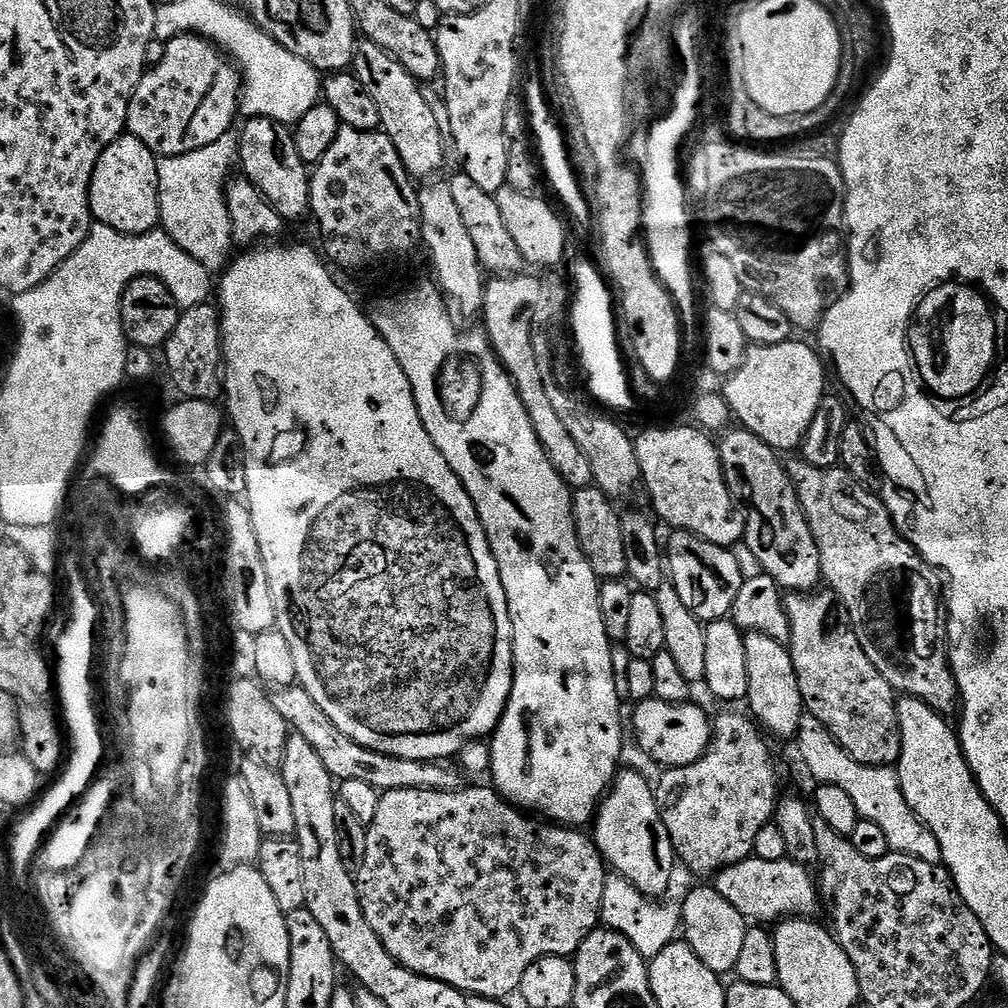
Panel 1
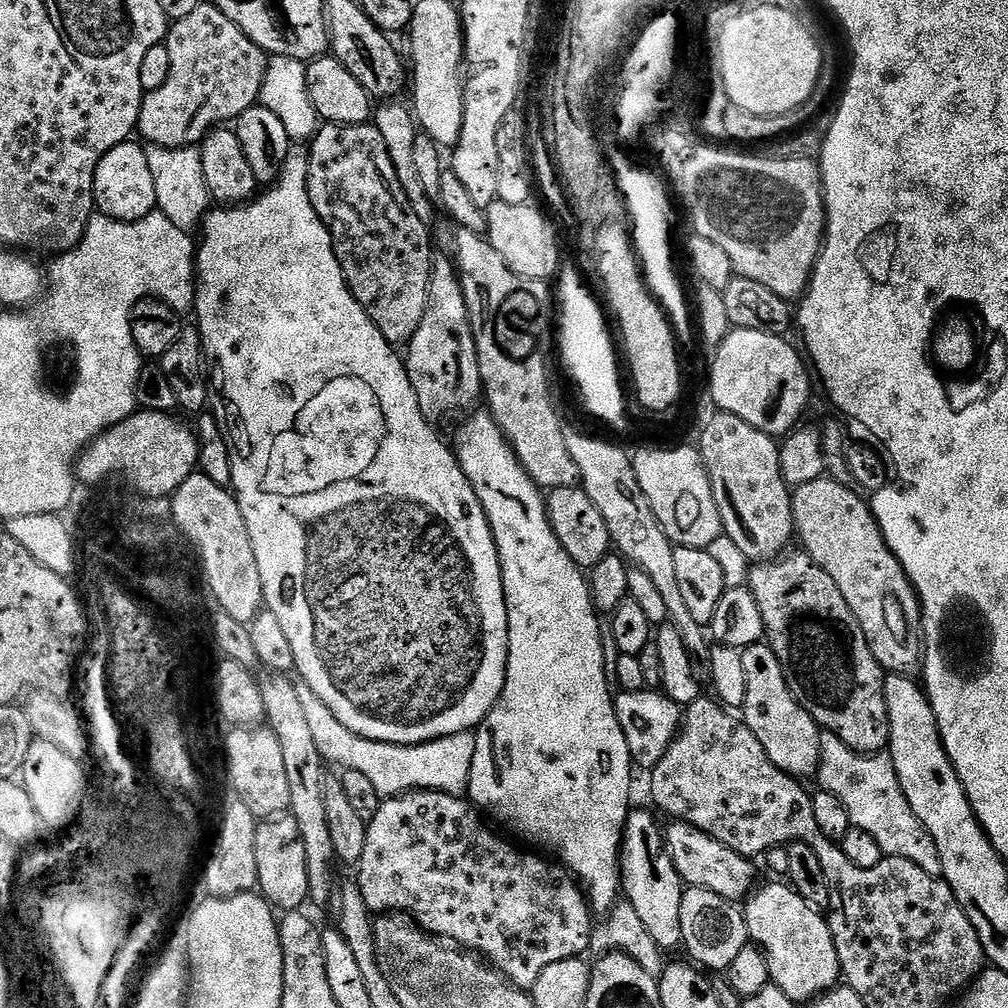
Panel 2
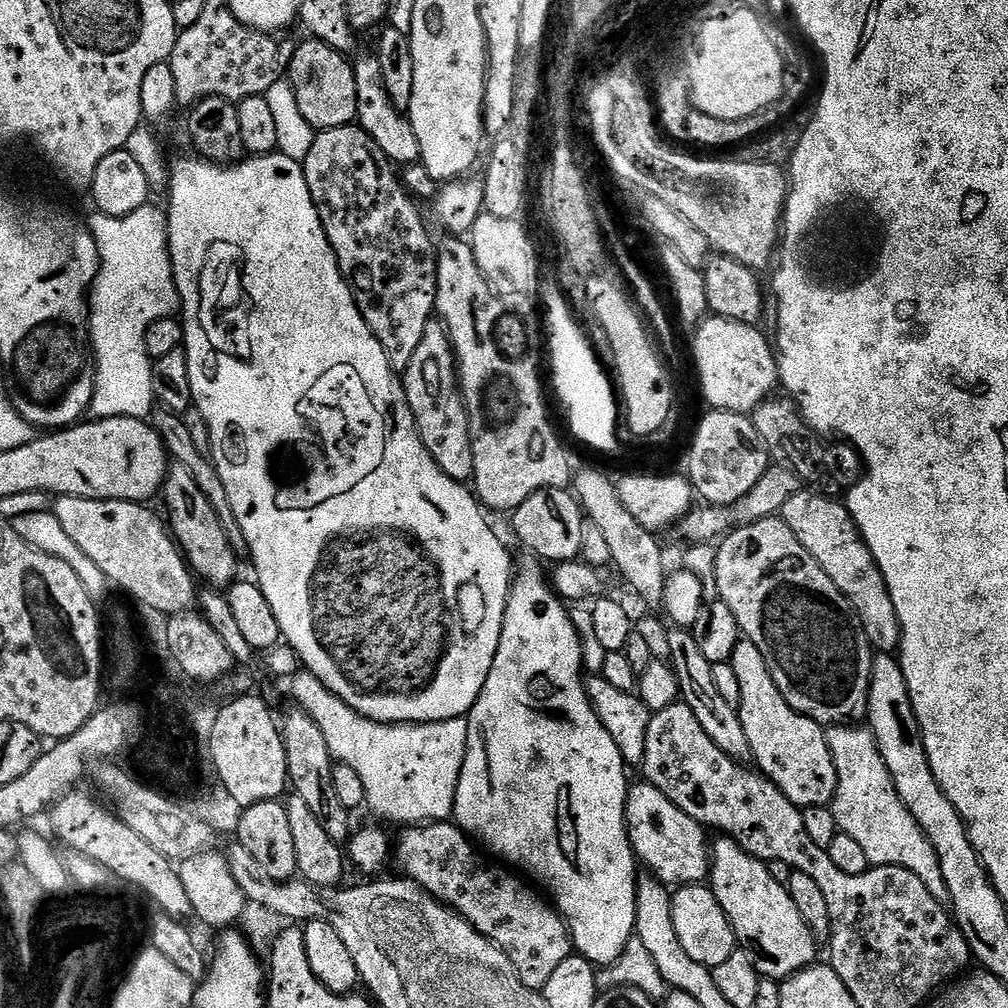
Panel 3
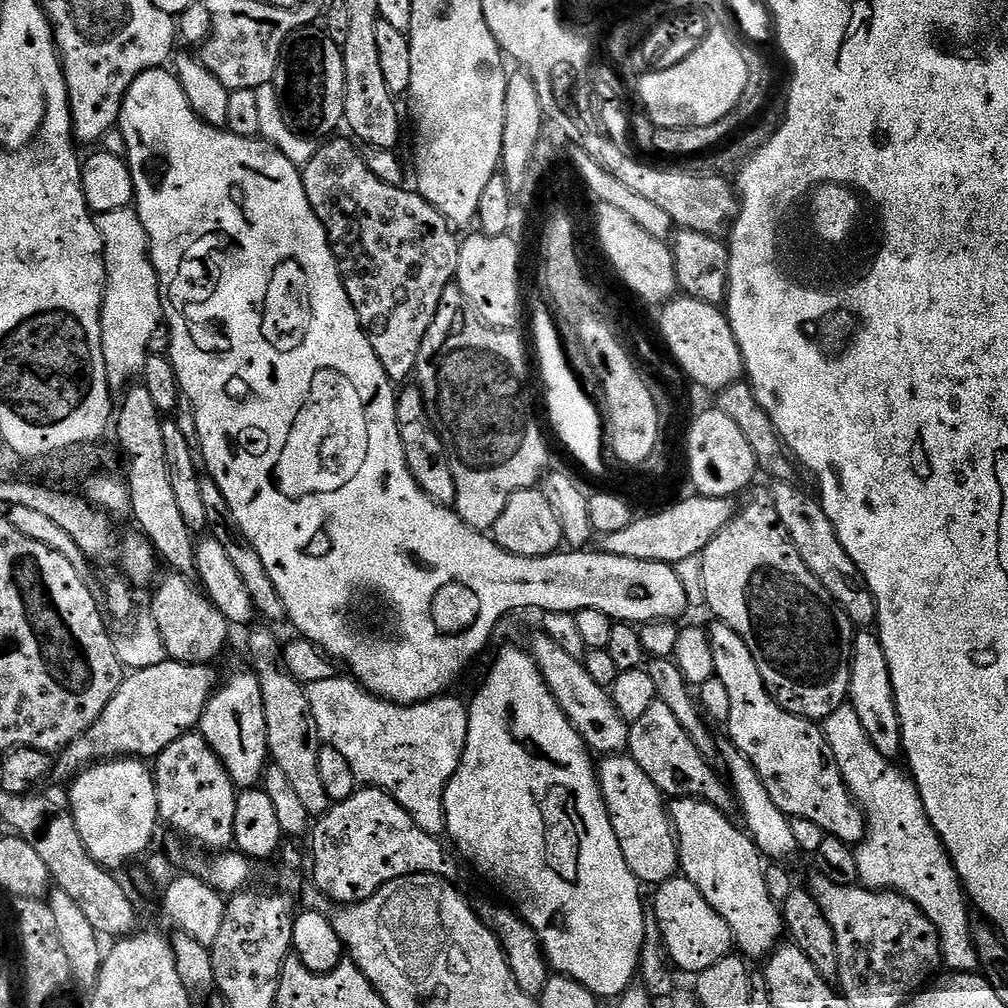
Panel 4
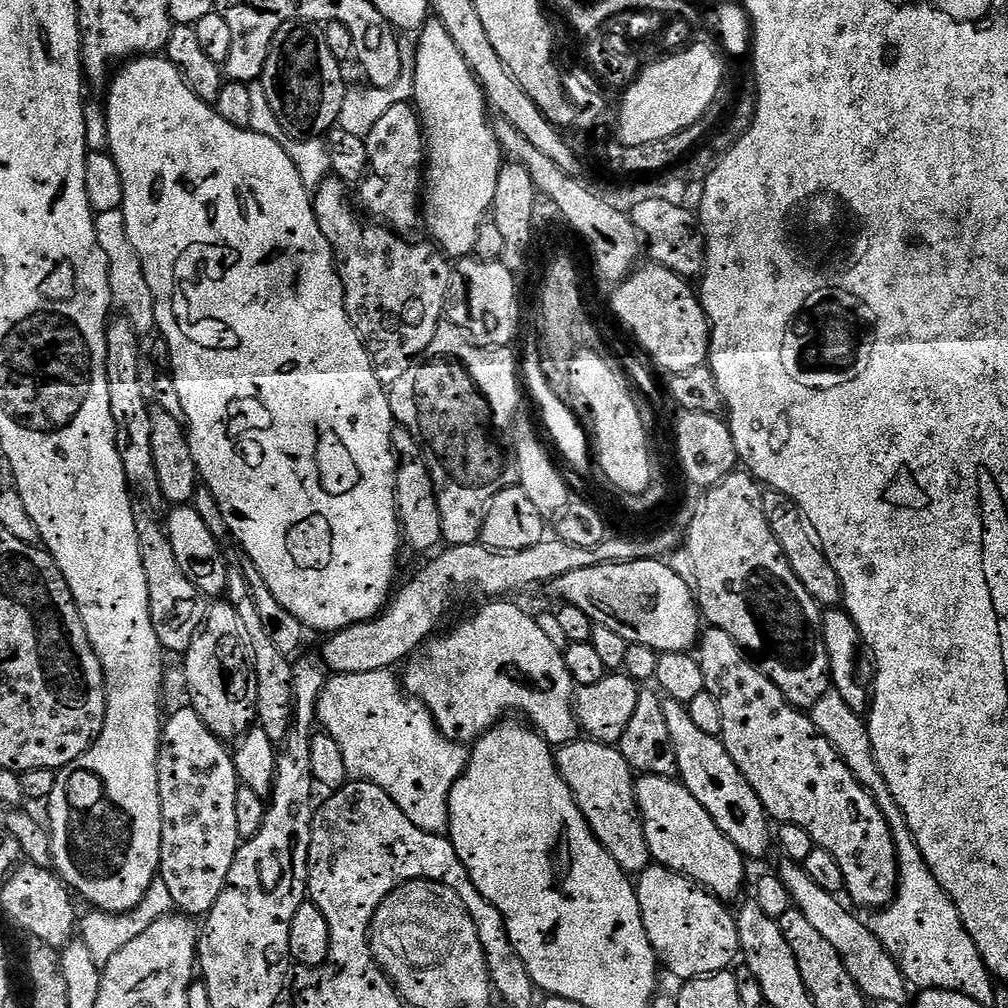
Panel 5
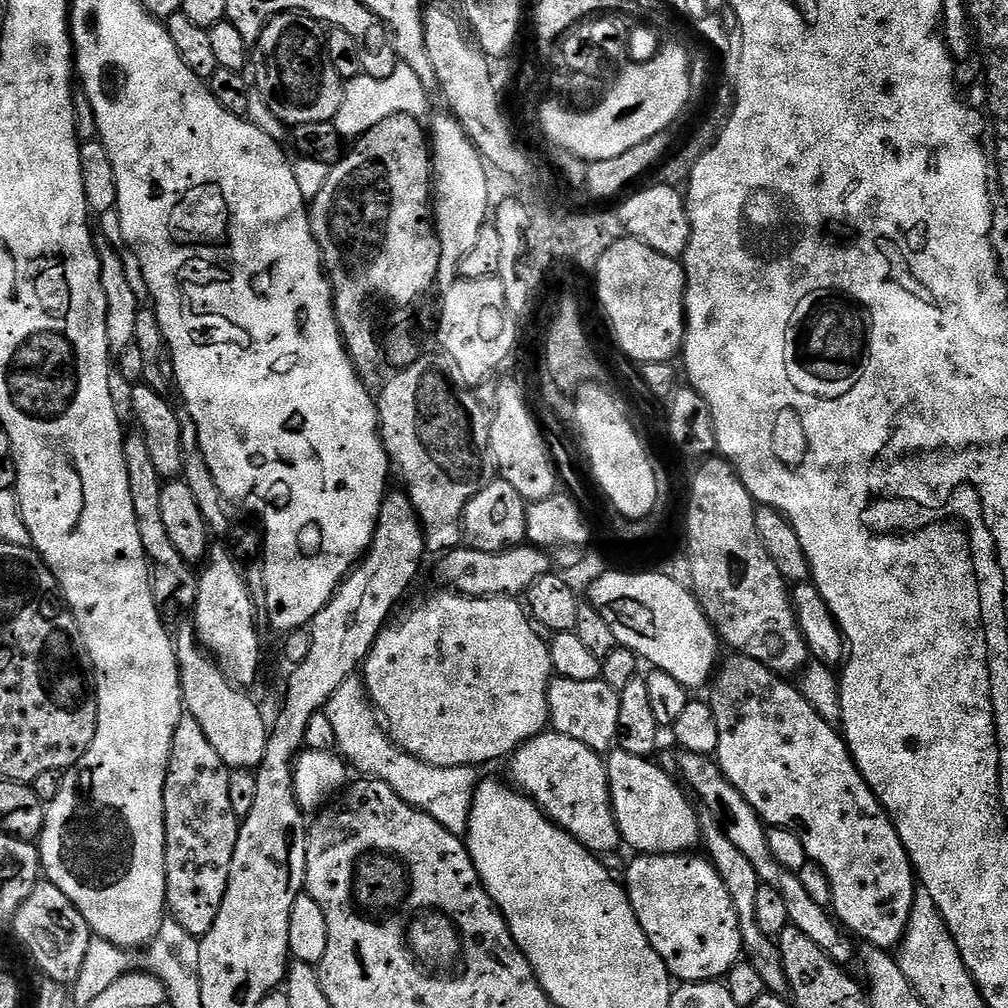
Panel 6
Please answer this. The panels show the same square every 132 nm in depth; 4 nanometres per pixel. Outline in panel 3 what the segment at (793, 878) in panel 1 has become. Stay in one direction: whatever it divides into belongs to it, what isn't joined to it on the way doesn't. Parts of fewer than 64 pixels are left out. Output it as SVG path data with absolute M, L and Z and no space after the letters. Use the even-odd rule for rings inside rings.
M647 782L633 783L628 790L626 802L626 826L628 840L632 851L636 853L637 861L649 868L651 875L665 886L683 886L686 884L704 884L710 876L710 839L704 825L700 824L686 810L678 810L662 790Z

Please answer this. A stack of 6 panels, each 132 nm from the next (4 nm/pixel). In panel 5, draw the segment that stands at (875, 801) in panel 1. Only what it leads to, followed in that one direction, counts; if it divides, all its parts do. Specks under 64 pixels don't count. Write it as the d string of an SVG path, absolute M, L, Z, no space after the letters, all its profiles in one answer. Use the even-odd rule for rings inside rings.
M830 690L814 702L810 710L814 726L827 738L830 746L846 762L850 774L876 800L882 810L886 822L892 828L892 837L896 843L896 861L900 867L900 883L896 885L896 899L879 913L870 927L874 935L882 942L882 946L894 958L894 962L902 970L905 981L916 990L937 988L961 992L974 998L982 1006L996 1003L994 977L984 964L982 954L978 954L978 946L974 946L974 938L964 928L962 918L958 914L958 906L946 894L946 890L934 878L930 866L926 866L926 858L922 858L922 850L918 850L918 842L912 836L910 826L894 800L874 758L872 734L868 730L865 717L861 713L850 710L842 694Z

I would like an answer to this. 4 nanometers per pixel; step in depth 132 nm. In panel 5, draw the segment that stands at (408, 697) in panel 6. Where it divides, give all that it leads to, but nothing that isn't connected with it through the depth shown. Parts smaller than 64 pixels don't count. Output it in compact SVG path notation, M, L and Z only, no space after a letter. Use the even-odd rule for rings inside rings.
M508 602L485 603L488 605L486 605L477 616L472 616L469 620L462 621L453 632L446 633L441 640L436 640L437 638L429 639L424 647L403 665L402 671L404 671L404 676L402 672L402 683L409 695L417 697L423 704L427 705L432 716L436 719L436 725L440 727L440 732L443 733L448 740L475 742L479 740L484 733L490 731L493 725L500 722L501 718L507 713L504 712L507 708L518 708L522 713L526 714L527 717L525 717L525 719L549 744L553 746L570 744L581 735L582 729L580 723L576 721L576 705L574 703L578 685L572 680L570 670L564 661L563 651L560 651L560 649L554 646L553 642L550 642L549 638L546 638L545 631L541 629L533 613L523 612L516 604L504 603Z

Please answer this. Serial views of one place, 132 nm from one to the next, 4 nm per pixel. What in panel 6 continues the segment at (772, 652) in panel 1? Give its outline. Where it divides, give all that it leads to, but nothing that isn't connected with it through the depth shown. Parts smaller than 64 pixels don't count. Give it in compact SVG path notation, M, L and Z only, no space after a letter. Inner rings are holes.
M732 654L729 657L725 664L723 661L719 665L710 684L712 713L714 722L718 722L718 746L714 759L722 774L726 774L738 794L754 806L765 825L785 828L802 838L809 861L818 865L830 882L831 911L837 921L857 941L864 940L860 942L865 945L895 949L908 927L918 880L892 819L856 769L843 735L817 714L795 683L777 676L749 656Z

